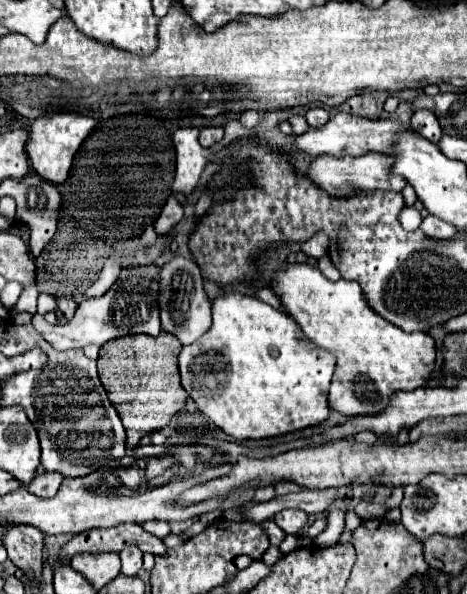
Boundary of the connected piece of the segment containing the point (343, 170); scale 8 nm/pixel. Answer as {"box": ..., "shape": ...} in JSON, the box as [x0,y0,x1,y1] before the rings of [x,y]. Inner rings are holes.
{"box":[307,154,407,198],"shape":[[[363,154],[363,156],[343,156],[343,158],[331,158],[331,156],[319,156],[317,160],[313,160],[313,164],[307,170],[307,176],[321,186],[323,190],[327,190],[331,196],[337,198],[345,198],[355,194],[357,190],[397,190],[401,192],[407,184],[405,178],[395,176],[391,172],[395,160],[391,156],[383,156],[383,154]]]}

